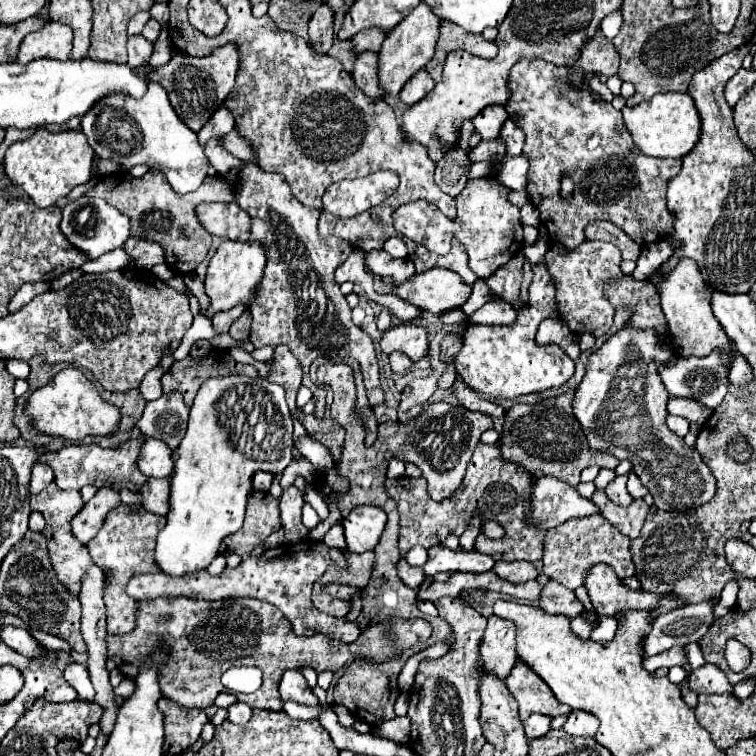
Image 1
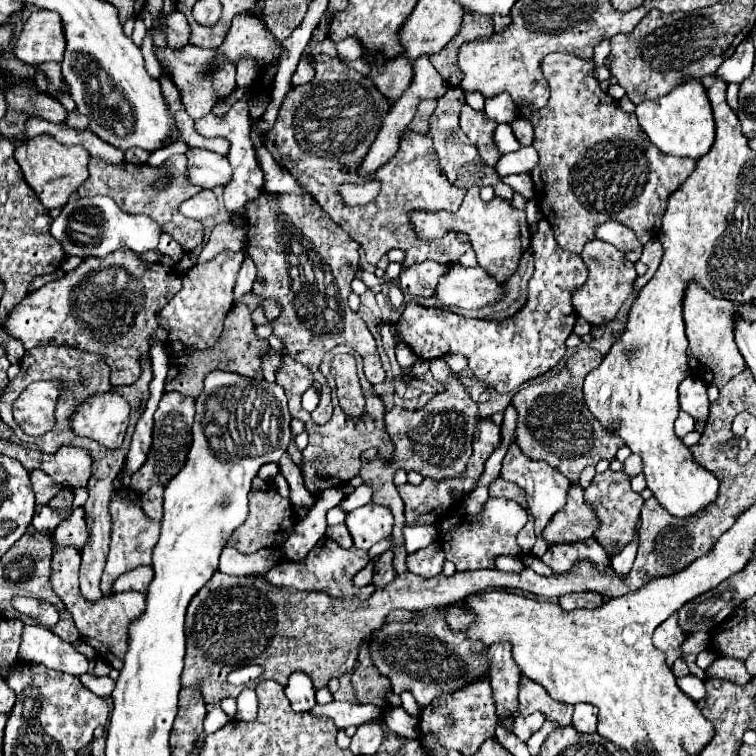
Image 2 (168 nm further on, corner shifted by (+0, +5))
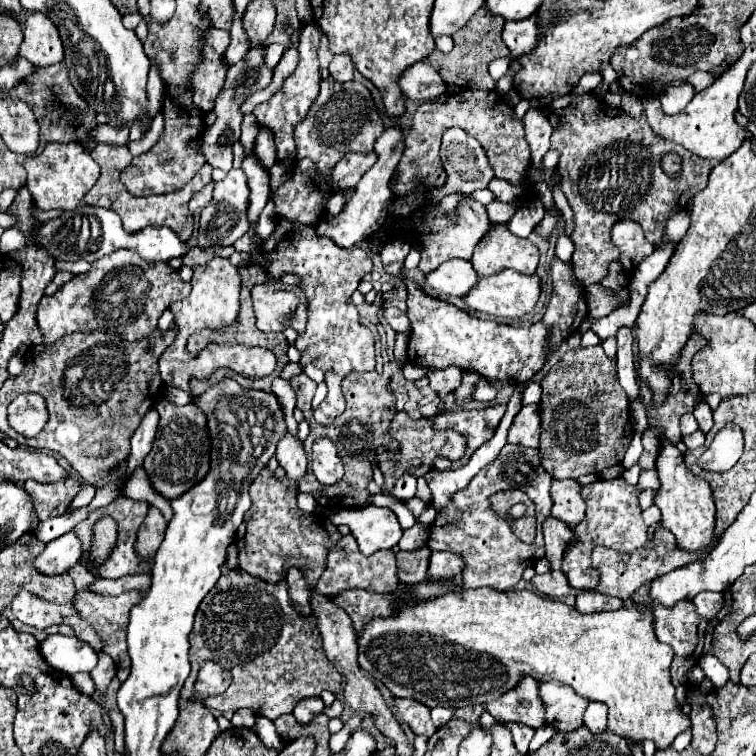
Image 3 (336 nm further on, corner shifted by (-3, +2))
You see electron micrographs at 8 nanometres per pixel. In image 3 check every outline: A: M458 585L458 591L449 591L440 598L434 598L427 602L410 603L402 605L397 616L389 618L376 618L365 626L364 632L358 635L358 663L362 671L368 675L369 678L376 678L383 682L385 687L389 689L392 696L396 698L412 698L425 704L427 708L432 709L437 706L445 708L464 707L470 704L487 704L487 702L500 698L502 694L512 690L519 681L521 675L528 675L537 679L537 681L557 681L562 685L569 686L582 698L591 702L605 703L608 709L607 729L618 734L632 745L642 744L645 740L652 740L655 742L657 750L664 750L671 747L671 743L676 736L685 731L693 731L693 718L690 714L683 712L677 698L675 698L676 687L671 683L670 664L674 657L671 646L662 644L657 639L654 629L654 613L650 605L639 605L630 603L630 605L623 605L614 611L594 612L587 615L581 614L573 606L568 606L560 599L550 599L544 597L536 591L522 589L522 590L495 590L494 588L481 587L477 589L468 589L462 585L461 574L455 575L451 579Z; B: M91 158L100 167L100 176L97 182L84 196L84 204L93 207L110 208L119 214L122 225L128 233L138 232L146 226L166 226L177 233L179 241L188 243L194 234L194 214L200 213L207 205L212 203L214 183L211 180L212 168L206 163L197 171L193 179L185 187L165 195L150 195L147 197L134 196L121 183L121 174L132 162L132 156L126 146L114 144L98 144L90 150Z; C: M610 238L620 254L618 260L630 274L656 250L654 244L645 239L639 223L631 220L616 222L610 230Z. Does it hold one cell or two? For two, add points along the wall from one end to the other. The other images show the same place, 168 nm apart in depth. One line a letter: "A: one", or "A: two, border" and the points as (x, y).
A: one
B: two, border (212, 182), (205, 185), (188, 200), (187, 208), (193, 214)
C: one

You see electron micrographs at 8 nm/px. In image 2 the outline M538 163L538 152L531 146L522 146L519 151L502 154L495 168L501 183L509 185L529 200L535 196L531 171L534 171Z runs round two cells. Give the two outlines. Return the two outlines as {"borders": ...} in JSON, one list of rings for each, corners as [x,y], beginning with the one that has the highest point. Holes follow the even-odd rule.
{"borders":[[[[522,146],[519,151],[502,154],[495,168],[502,178],[509,174],[531,174],[538,163],[538,152],[531,146]]],[[[509,174],[501,178],[501,183],[509,185],[516,193],[528,200],[535,196],[531,174]]]]}

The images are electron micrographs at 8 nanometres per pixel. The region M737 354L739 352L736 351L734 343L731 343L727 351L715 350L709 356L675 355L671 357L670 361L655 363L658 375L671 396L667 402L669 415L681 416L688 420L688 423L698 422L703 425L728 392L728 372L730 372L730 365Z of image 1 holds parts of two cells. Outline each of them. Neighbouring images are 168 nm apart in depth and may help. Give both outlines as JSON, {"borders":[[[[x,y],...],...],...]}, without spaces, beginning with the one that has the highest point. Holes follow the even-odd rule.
{"borders":[[[[731,343],[727,351],[715,350],[709,356],[704,357],[675,355],[671,357],[670,361],[655,363],[655,367],[671,397],[692,398],[713,410],[718,407],[728,392],[728,372],[730,372],[730,365],[737,354],[739,352],[736,351],[734,343]]],[[[671,397],[667,402],[669,415],[681,416],[688,420],[688,423],[698,422],[703,425],[710,418],[712,411],[692,398]]]]}

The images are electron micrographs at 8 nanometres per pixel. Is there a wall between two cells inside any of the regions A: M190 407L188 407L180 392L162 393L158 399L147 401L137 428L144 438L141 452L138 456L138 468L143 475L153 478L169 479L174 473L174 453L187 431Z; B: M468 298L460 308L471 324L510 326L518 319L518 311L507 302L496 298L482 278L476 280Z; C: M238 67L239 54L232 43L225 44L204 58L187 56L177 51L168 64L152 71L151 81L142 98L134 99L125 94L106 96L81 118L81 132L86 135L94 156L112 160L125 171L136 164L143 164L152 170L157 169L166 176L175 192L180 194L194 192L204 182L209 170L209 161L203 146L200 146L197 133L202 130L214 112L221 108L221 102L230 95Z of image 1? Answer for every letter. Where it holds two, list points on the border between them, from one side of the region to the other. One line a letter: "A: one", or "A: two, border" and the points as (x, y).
A: two, border (144, 438), (152, 436), (161, 439), (172, 451)
B: two, border (495, 298), (487, 301), (467, 317)
C: two, border (151, 81), (156, 81), (164, 89), (177, 117), (196, 133)

